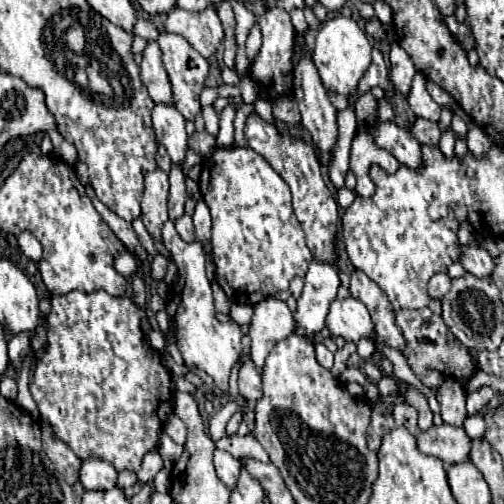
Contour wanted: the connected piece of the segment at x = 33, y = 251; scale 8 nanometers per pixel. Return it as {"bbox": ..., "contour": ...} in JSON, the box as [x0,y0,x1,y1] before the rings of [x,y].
{"bbox":[18,230,41,262],"contour":[[[25,230],[19,234],[18,245],[27,258],[31,258],[31,260],[35,260],[35,262],[41,258],[41,244],[37,242],[37,239],[31,232]]]}

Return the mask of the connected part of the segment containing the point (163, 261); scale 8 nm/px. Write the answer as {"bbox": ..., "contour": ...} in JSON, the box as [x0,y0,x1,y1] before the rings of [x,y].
{"bbox":[151,256,167,282],"contour":[[[155,256],[153,262],[151,262],[151,280],[153,282],[161,282],[165,278],[165,272],[167,272],[167,258],[163,256]]]}

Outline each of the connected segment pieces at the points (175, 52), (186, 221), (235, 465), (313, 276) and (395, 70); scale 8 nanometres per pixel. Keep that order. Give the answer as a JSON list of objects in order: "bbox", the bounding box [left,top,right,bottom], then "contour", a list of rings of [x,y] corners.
[{"bbox":[157,32,209,120],"contour":[[[161,32],[157,38],[161,52],[163,52],[163,64],[171,82],[171,90],[173,90],[173,104],[175,108],[183,114],[185,120],[195,120],[195,116],[201,112],[201,104],[199,104],[199,94],[203,90],[203,82],[209,74],[209,64],[207,60],[195,52],[189,42],[183,36],[177,34],[169,34],[169,32]]]},{"bbox":[175,214,195,242],"contour":[[[183,214],[181,218],[177,218],[177,220],[175,220],[175,228],[177,228],[179,236],[181,236],[185,242],[193,242],[193,240],[195,240],[193,222],[191,222],[191,216],[189,216],[189,214]]]},{"bbox":[213,450,241,488],"contour":[[[215,450],[213,454],[213,464],[215,464],[215,470],[217,470],[217,476],[223,480],[225,486],[233,488],[237,484],[237,478],[239,478],[239,468],[241,468],[241,462],[235,460],[229,452],[225,450]]]},{"bbox":[295,258,339,334],"contour":[[[313,258],[305,274],[303,294],[297,300],[295,322],[297,334],[317,334],[325,326],[325,316],[331,300],[337,296],[339,276],[333,264]]]},{"bbox":[391,44,417,96],"contour":[[[391,44],[391,84],[393,88],[407,96],[415,72],[417,70],[409,54],[399,44]]]}]

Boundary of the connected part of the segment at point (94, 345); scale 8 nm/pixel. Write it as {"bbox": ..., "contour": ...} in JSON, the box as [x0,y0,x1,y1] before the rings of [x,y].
{"bbox":[29,292,173,472],"contour":[[[69,292],[63,296],[53,296],[51,298],[51,312],[45,322],[47,330],[47,346],[45,354],[37,360],[35,372],[33,372],[33,382],[29,384],[29,392],[33,400],[37,402],[39,414],[43,420],[47,420],[55,432],[57,438],[61,438],[79,458],[89,458],[89,456],[99,456],[101,460],[107,460],[113,464],[117,470],[133,470],[137,472],[141,468],[141,460],[147,452],[157,448],[159,440],[159,430],[165,424],[167,416],[171,414],[171,396],[173,396],[173,384],[171,384],[171,374],[165,370],[165,366],[159,360],[159,354],[149,346],[147,338],[141,332],[141,312],[139,308],[131,302],[129,296],[107,296],[107,292],[93,292],[93,294],[83,294],[83,292]]]}

